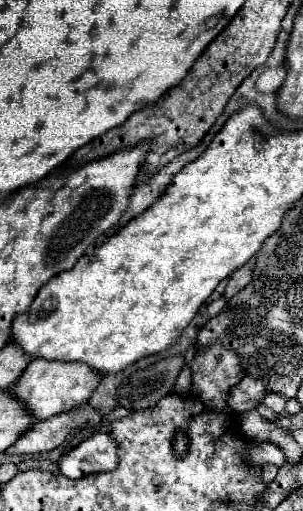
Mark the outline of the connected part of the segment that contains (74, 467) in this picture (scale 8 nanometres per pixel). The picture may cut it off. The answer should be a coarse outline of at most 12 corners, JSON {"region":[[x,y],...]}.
{"region":[[96,431],[58,461],[60,473],[80,479],[118,467],[118,445]]}

